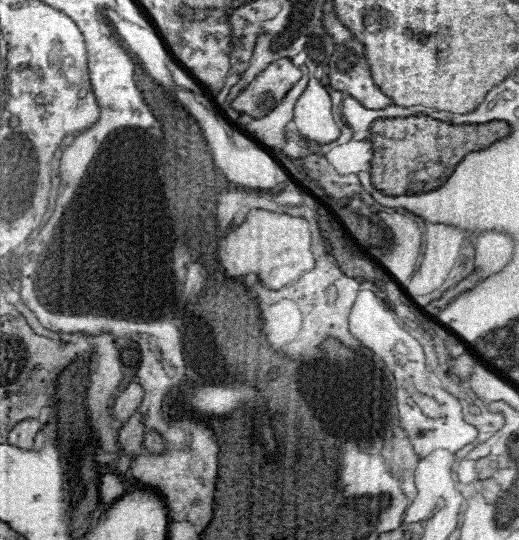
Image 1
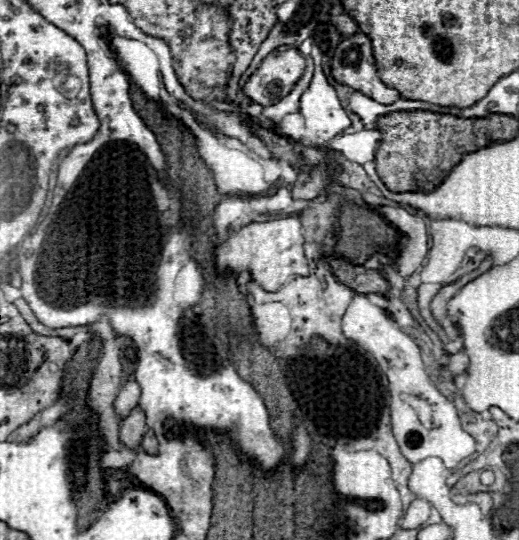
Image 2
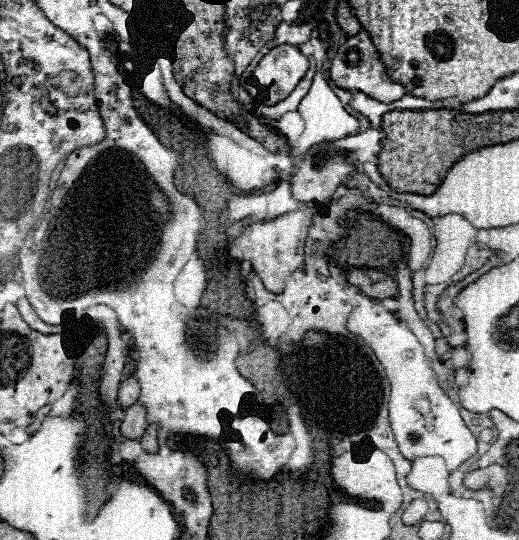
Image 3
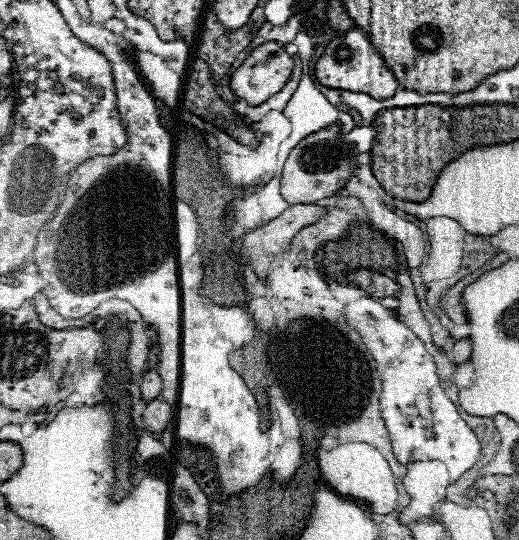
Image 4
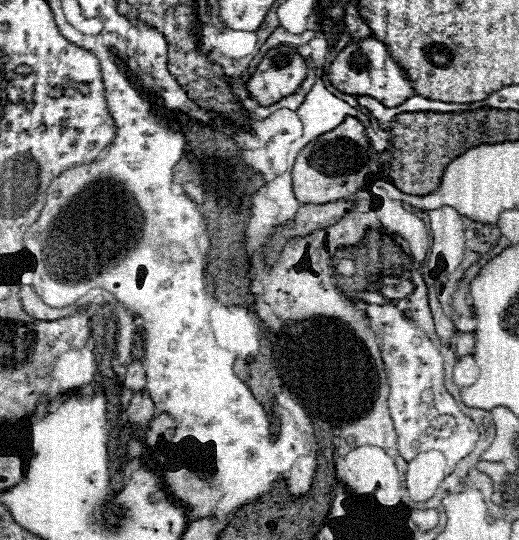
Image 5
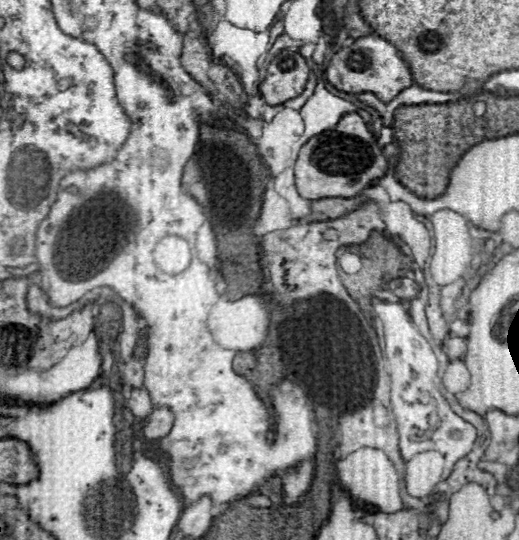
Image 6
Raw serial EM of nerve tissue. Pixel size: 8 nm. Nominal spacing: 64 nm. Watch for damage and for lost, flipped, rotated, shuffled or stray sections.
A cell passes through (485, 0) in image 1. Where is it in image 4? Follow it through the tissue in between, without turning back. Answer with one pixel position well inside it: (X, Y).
(443, 19)

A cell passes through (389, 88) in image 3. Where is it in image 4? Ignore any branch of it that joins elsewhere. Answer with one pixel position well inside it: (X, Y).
(350, 62)

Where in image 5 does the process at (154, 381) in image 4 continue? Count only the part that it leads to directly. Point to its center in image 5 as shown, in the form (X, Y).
(136, 380)

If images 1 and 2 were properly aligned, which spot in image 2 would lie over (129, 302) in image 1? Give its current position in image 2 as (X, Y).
(124, 301)

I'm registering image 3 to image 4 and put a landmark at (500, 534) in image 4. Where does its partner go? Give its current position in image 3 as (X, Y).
(497, 523)

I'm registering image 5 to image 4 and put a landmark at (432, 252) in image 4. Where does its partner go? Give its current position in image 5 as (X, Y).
(433, 244)

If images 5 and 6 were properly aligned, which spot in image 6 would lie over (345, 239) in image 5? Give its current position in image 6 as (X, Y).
(348, 234)

